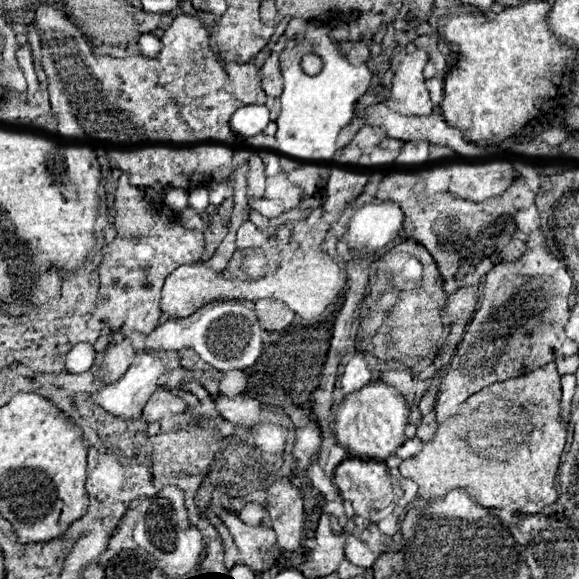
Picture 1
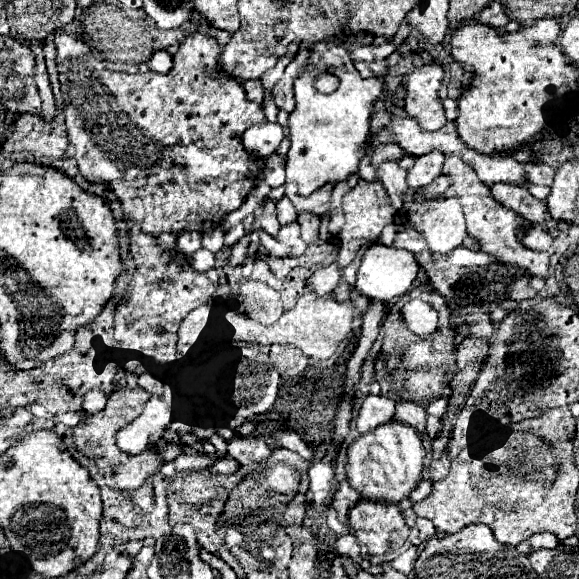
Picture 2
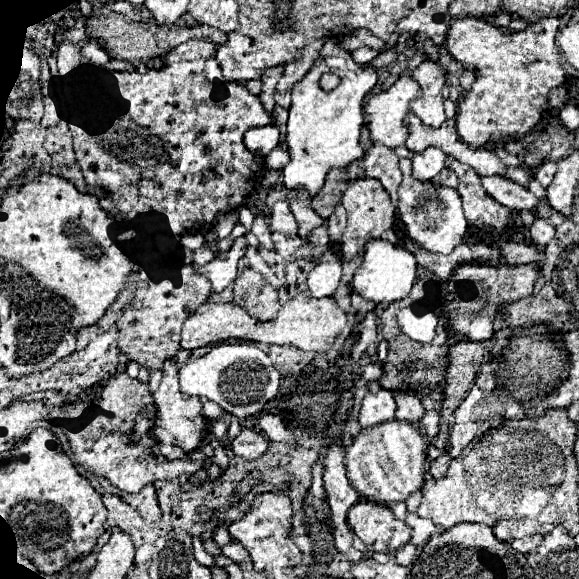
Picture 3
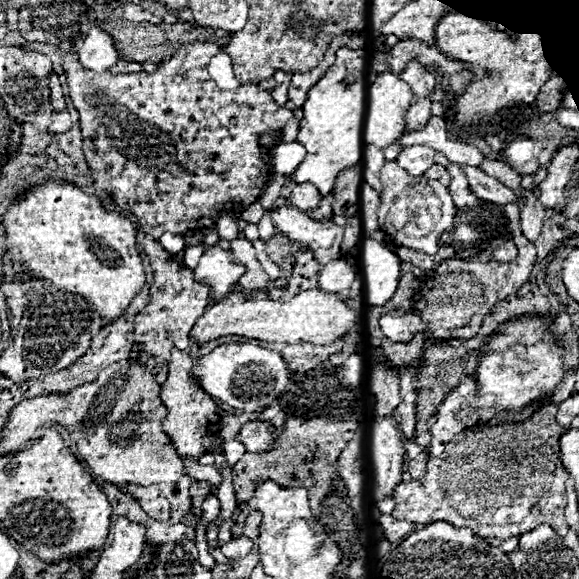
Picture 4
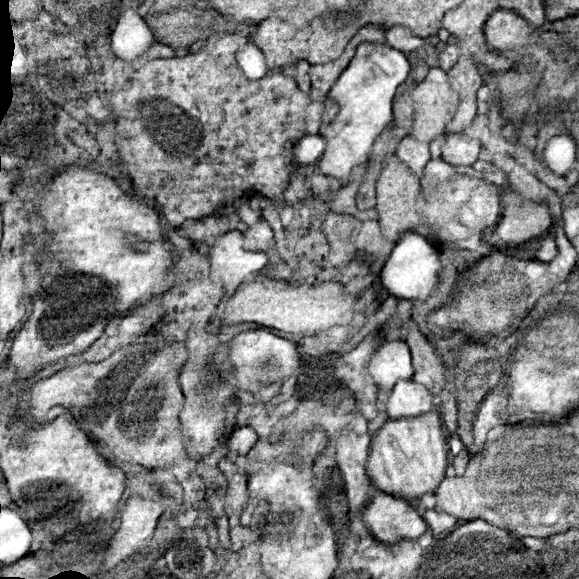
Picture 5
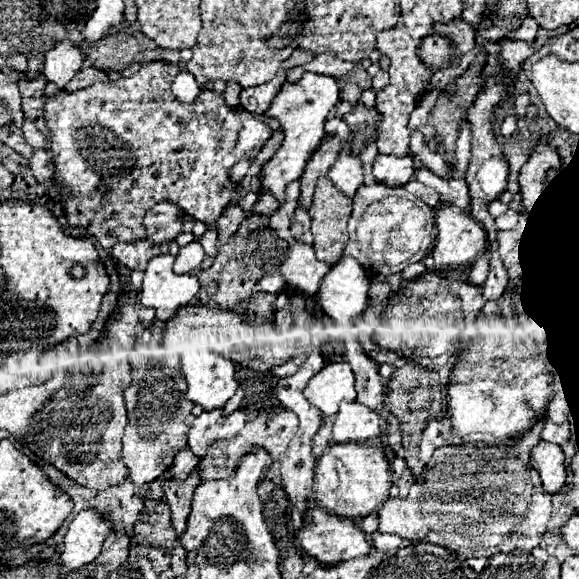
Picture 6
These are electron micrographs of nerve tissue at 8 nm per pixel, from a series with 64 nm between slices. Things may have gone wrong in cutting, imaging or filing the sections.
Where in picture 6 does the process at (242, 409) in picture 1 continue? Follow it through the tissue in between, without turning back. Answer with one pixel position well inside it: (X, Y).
(210, 426)

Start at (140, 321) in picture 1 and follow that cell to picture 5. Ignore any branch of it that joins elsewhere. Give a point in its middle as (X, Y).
(191, 302)

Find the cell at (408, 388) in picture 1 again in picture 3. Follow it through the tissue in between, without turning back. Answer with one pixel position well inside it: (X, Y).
(410, 408)

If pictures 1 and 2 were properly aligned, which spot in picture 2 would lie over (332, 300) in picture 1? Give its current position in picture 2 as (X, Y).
(346, 344)

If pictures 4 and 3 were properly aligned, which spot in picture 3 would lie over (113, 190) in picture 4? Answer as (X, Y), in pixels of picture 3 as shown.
(106, 190)

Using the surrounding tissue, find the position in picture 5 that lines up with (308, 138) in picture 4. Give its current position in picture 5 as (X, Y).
(330, 130)

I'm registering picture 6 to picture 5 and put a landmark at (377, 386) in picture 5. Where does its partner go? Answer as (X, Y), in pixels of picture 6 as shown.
(320, 408)

